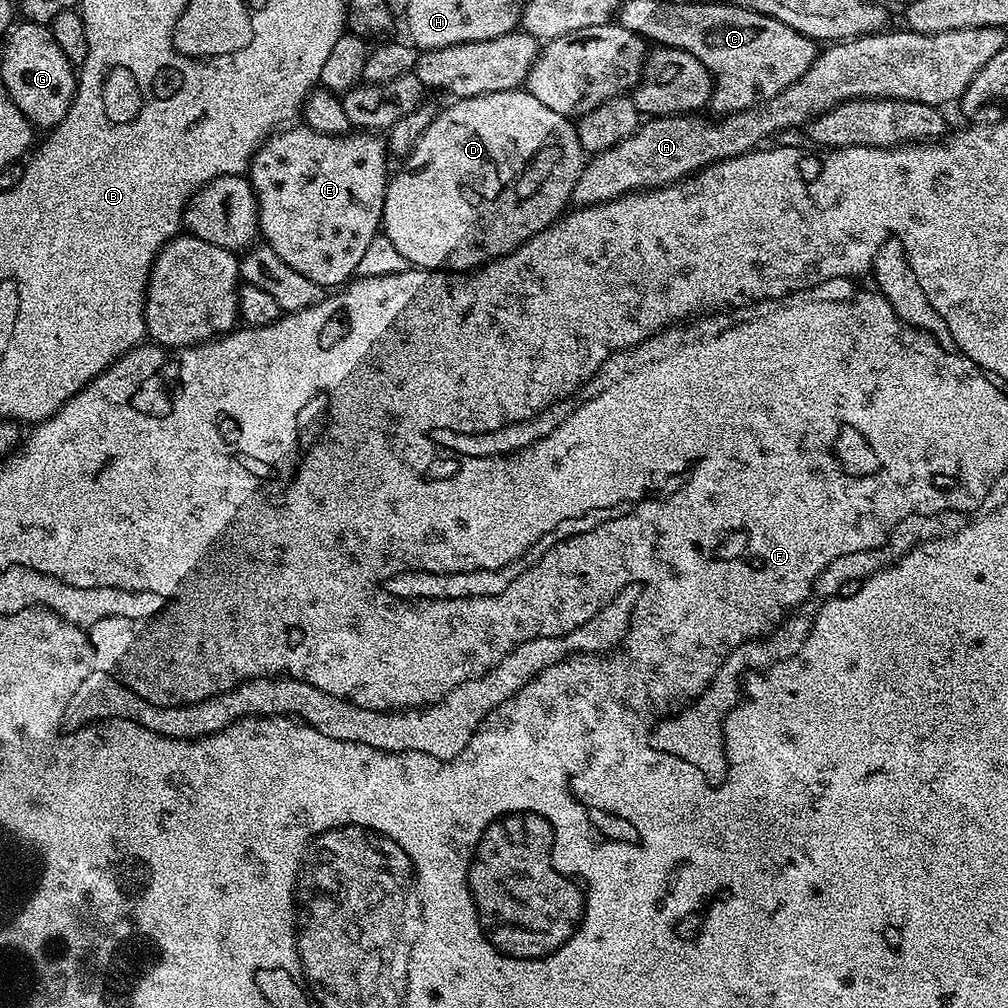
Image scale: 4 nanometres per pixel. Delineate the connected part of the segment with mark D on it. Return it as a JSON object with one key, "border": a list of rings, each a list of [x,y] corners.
{"border":[[[511,88],[505,92],[482,94],[481,96],[465,96],[451,101],[449,108],[441,107],[436,117],[426,126],[426,130],[418,138],[418,142],[408,153],[400,169],[391,173],[388,188],[384,192],[384,219],[382,221],[382,236],[388,239],[388,244],[401,256],[405,265],[413,268],[431,268],[445,272],[471,272],[483,268],[499,256],[505,256],[522,246],[534,234],[559,220],[562,213],[569,207],[574,182],[578,182],[578,174],[582,174],[586,163],[586,153],[578,142],[575,123],[562,114],[554,114],[550,106],[542,106],[534,94],[520,88]]]}

